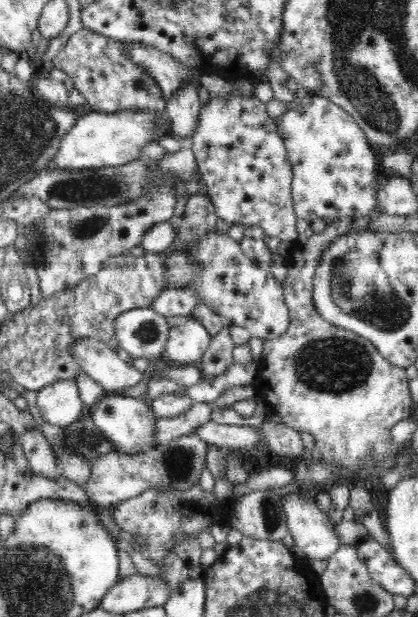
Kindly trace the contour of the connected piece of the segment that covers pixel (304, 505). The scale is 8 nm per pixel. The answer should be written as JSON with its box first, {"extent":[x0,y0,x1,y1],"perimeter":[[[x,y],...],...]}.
{"extent":[282,492,342,559],"perimeter":[[[295,492],[282,498],[282,503],[288,533],[306,558],[327,559],[340,548],[342,544],[336,535],[335,524],[308,495]]]}

